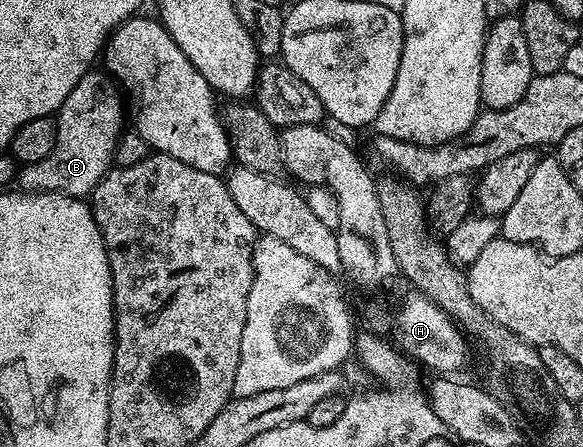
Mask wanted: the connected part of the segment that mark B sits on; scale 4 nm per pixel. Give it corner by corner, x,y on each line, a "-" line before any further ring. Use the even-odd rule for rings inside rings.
89,72
74,84
74,92
56,111
56,143
46,160
38,160
18,170
18,186
24,192
68,194
71,198
87,199
92,190
113,169
116,142
124,126
125,99
104,83
103,73

